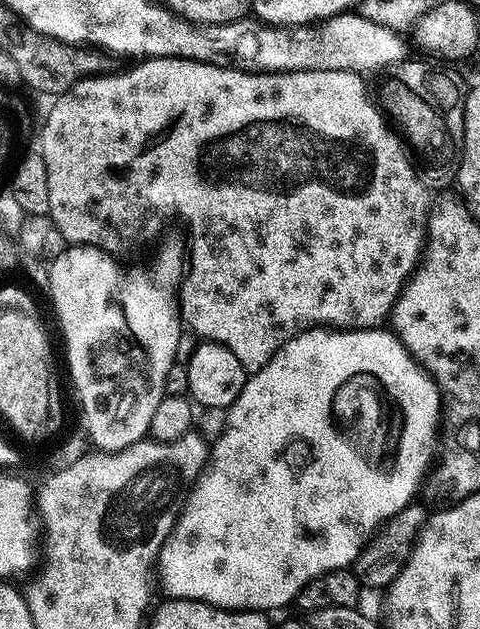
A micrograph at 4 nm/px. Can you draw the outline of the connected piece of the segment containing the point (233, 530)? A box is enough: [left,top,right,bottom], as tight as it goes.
[157,328,441,612]

